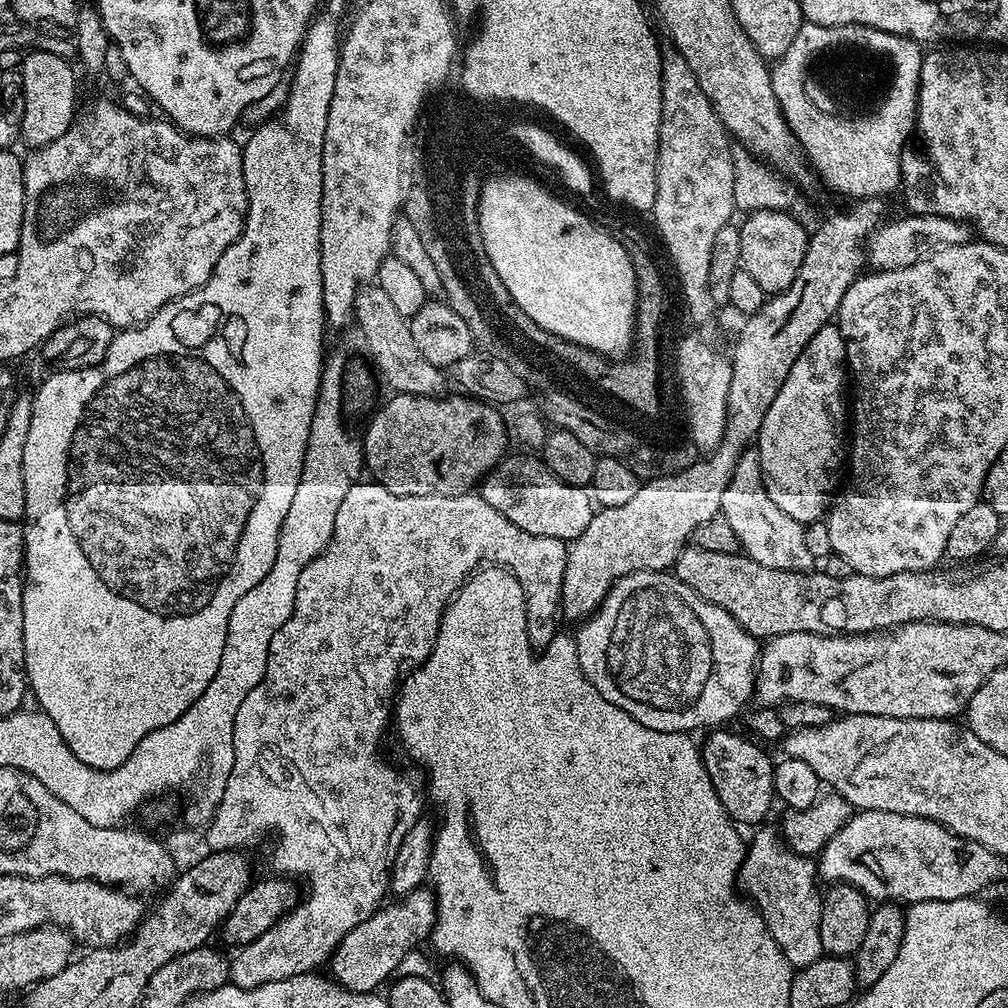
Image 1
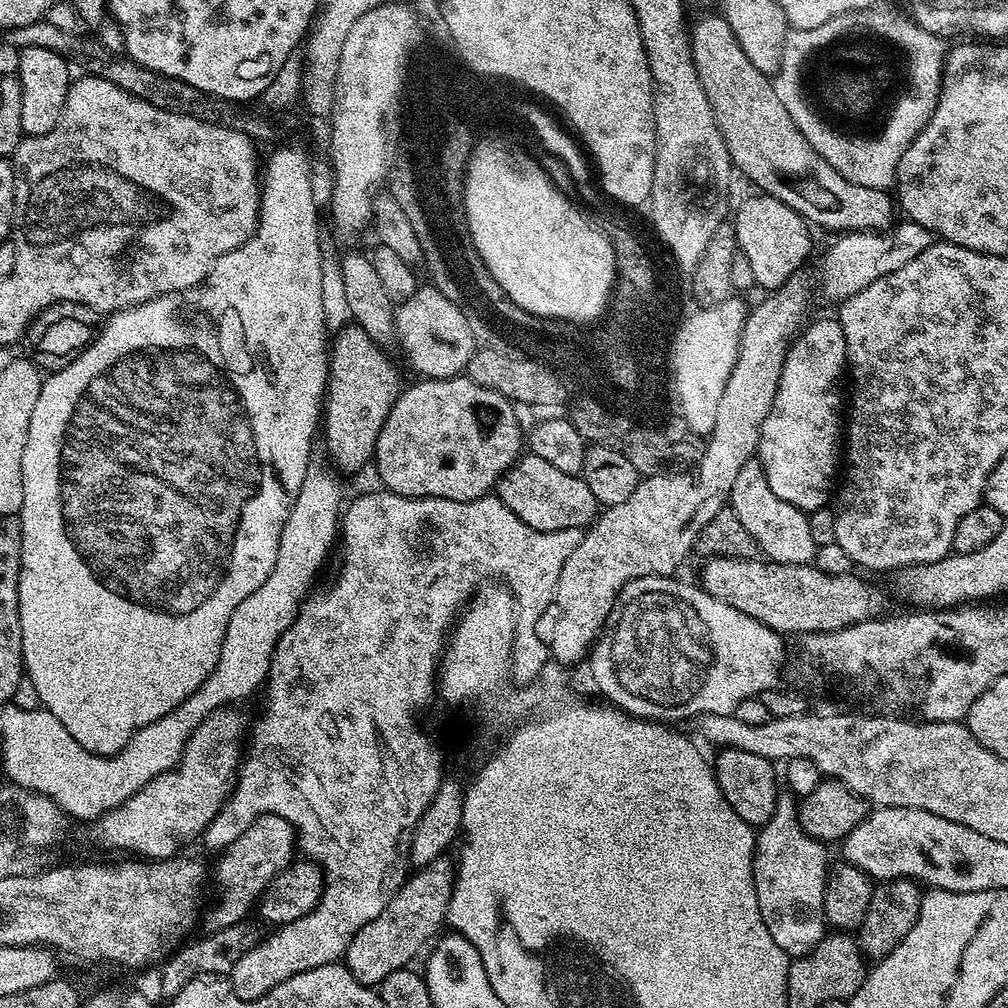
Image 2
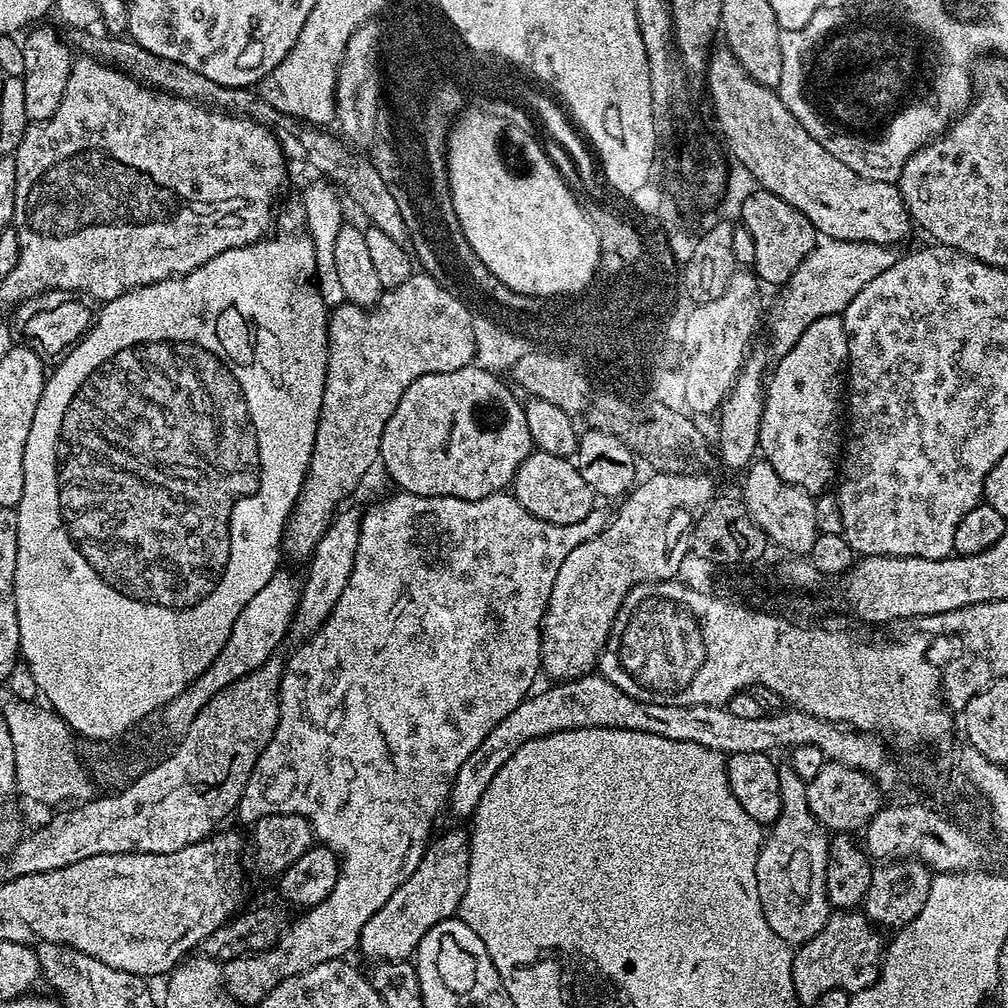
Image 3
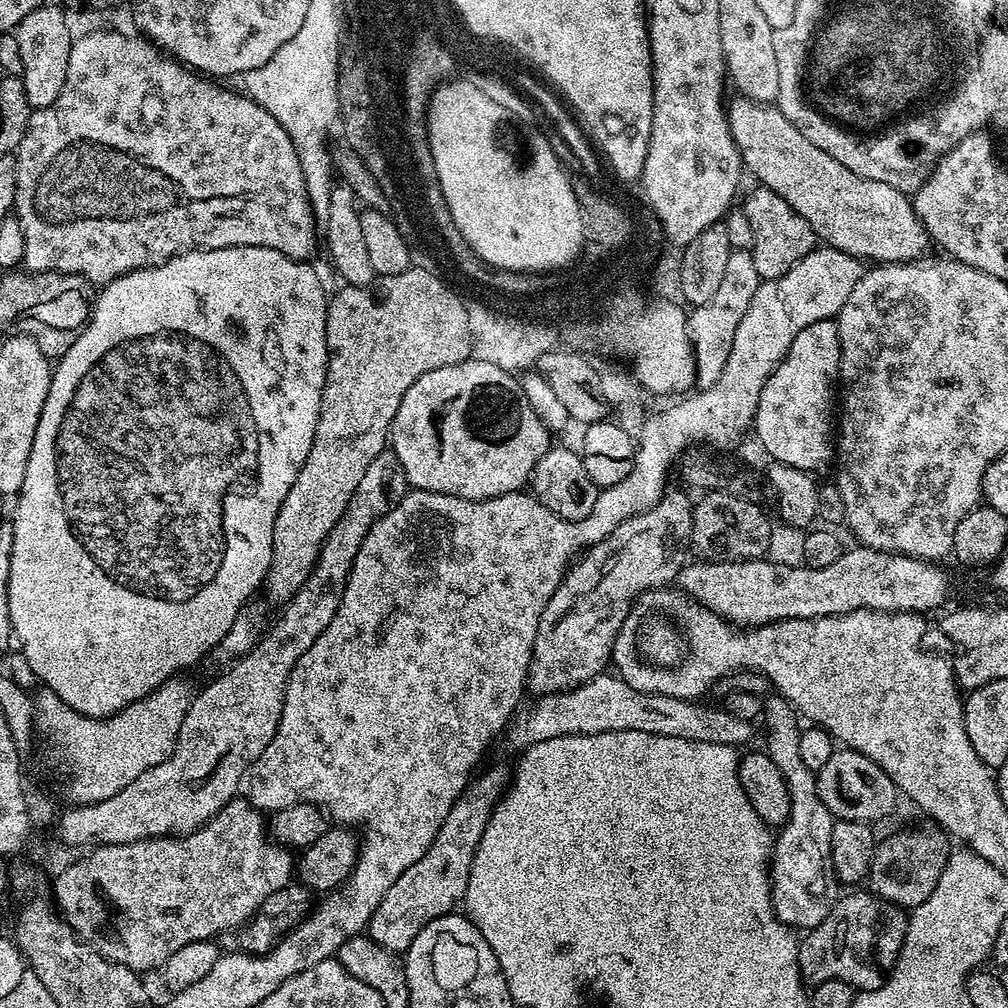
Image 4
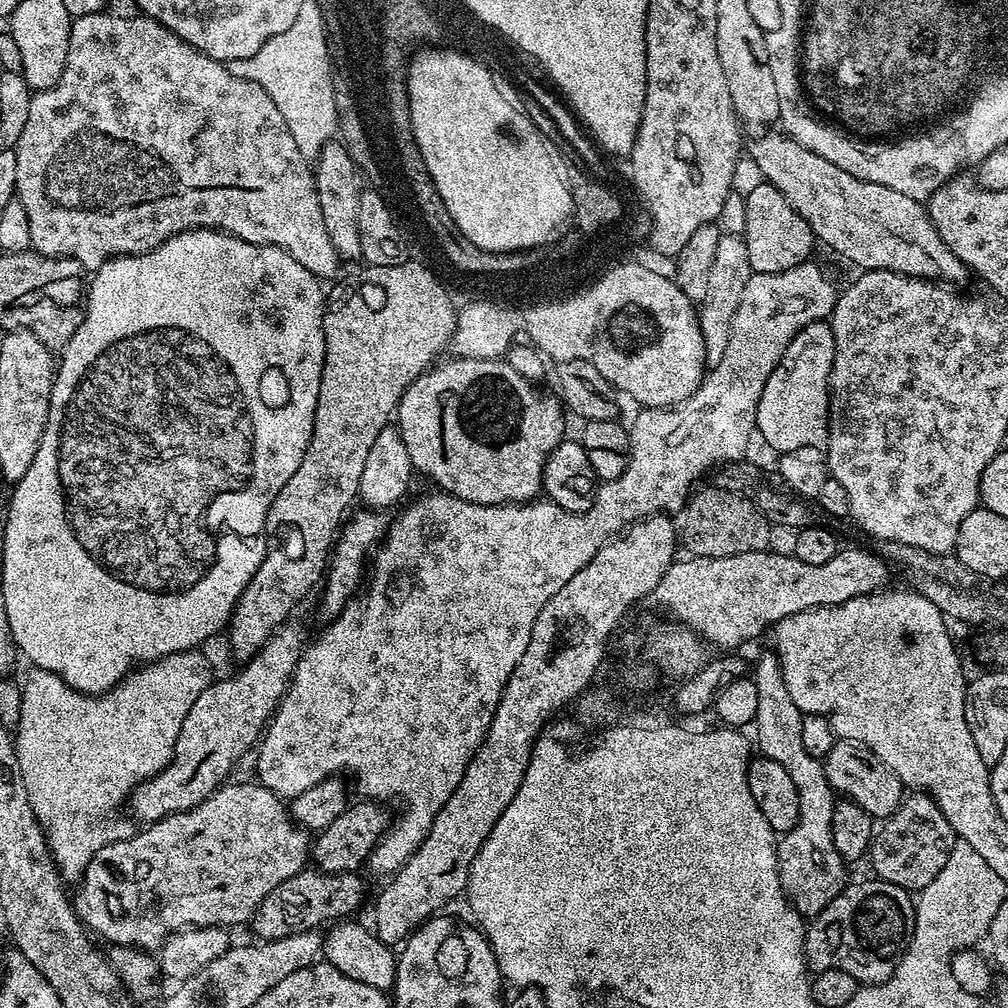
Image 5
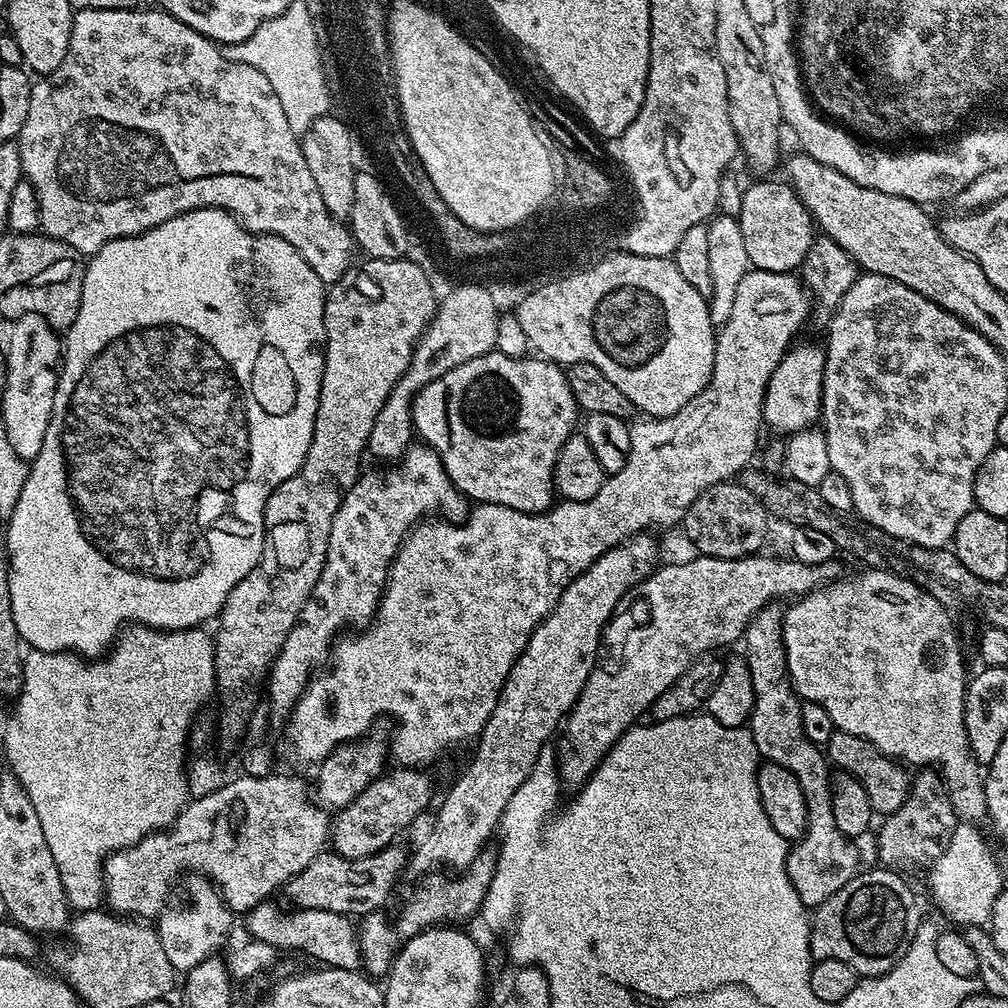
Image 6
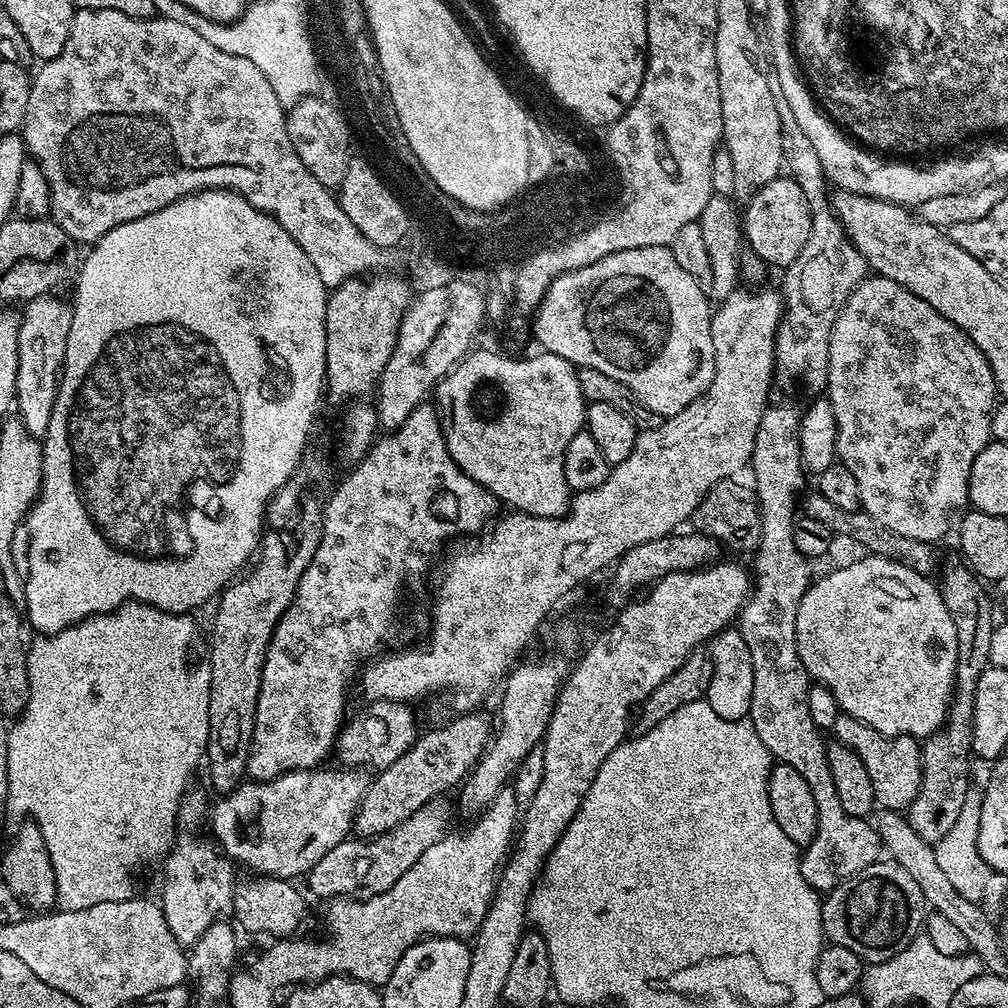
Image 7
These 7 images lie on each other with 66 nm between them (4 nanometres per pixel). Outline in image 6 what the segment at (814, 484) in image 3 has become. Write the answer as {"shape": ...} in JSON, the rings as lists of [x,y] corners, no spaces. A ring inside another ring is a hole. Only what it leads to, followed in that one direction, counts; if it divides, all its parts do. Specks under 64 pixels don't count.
{"shape":[[[793,343],[788,349],[766,386],[764,424],[783,434],[813,427],[822,416],[824,348],[821,345],[800,343]]]}

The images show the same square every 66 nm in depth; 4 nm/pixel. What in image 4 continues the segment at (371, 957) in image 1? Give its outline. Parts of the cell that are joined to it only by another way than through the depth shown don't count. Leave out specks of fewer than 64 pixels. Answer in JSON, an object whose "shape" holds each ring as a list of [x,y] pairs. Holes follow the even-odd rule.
{"shape":[[[488,768],[477,775],[469,783],[462,795],[456,799],[450,814],[446,814],[446,822],[434,834],[434,842],[430,842],[430,850],[386,890],[386,898],[378,902],[378,910],[370,918],[366,929],[367,935],[378,946],[388,952],[403,954],[408,951],[410,942],[418,938],[418,930],[439,916],[447,916],[453,911],[457,903],[463,901],[468,883],[470,870],[474,862],[474,854],[482,842],[482,834],[492,817],[496,803],[504,795],[509,783],[509,769]]]}

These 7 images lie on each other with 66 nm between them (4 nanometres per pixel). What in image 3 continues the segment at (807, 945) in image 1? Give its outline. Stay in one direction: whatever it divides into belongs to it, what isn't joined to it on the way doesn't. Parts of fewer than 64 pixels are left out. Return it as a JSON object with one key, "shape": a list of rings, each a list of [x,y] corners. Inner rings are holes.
{"shape":[[[791,766],[780,768],[782,810],[767,829],[758,854],[758,894],[770,930],[789,946],[806,943],[826,926],[830,905],[826,894],[829,833],[819,824],[808,805],[808,785]]]}

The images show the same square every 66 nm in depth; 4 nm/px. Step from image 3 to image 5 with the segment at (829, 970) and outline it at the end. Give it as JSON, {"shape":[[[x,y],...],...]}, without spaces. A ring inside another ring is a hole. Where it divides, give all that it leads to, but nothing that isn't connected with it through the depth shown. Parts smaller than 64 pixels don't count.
{"shape":[[[869,878],[861,884],[849,883],[826,907],[811,917],[804,933],[804,962],[809,973],[844,970],[854,977],[857,985],[884,984],[894,974],[900,959],[906,954],[916,925],[916,905],[904,888],[885,880]]]}

